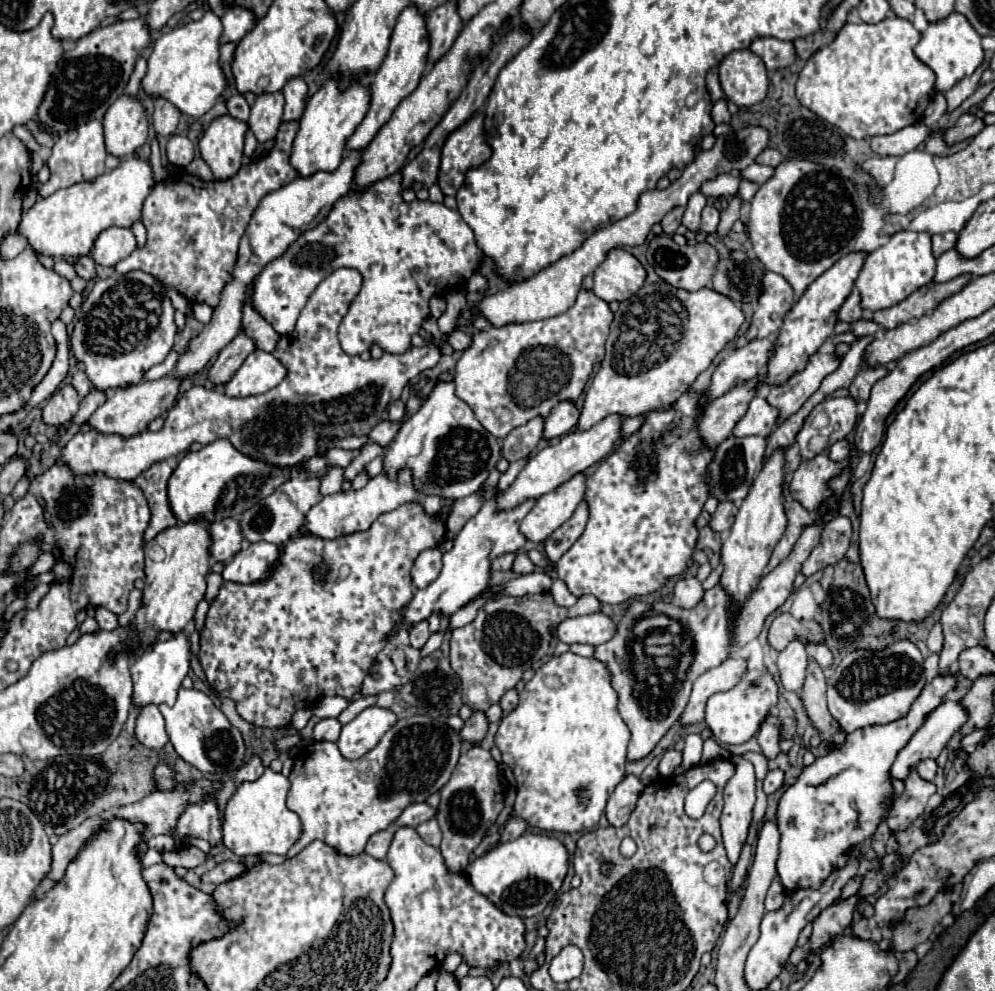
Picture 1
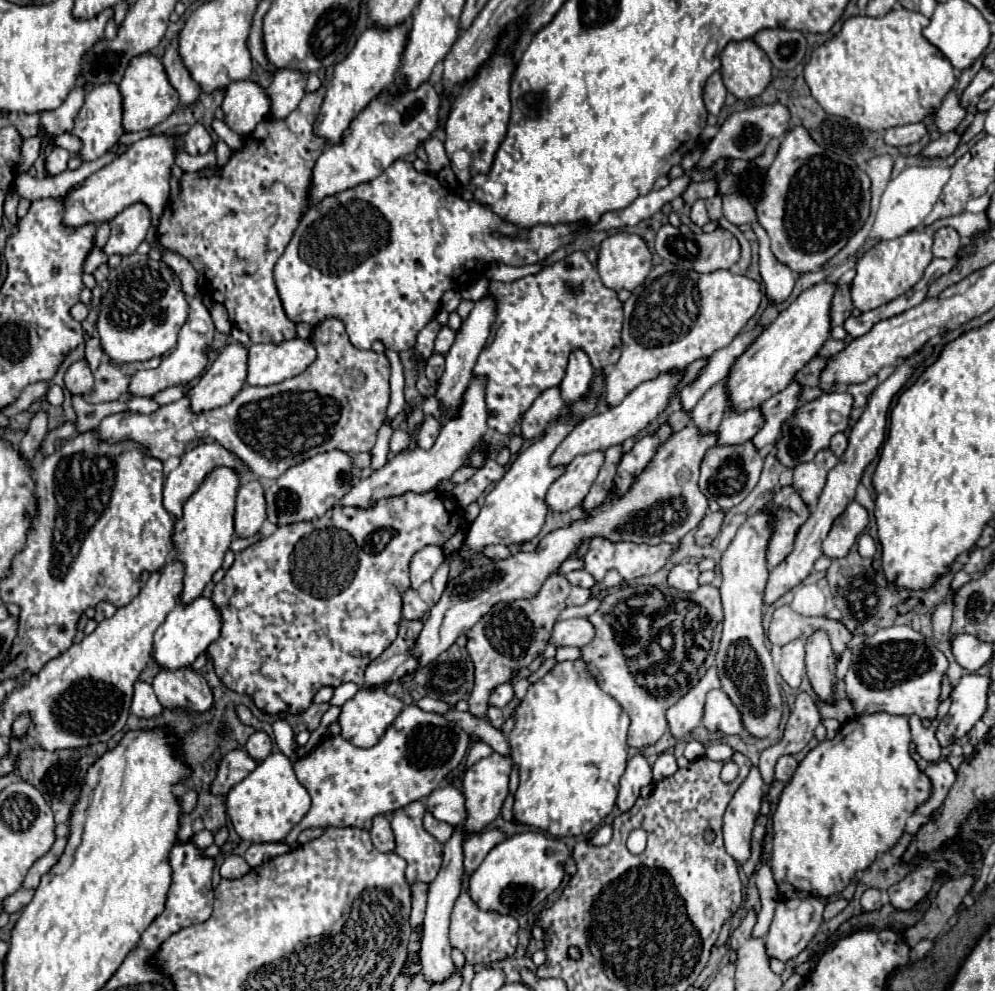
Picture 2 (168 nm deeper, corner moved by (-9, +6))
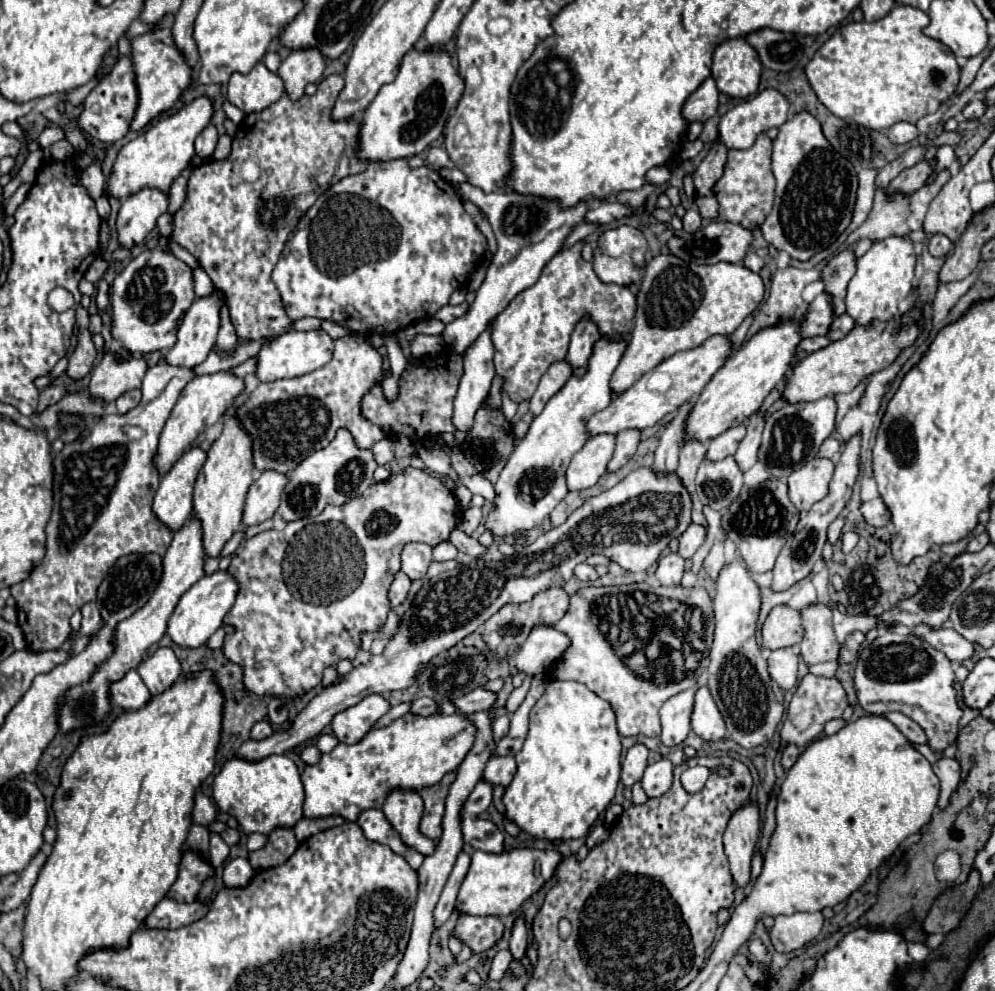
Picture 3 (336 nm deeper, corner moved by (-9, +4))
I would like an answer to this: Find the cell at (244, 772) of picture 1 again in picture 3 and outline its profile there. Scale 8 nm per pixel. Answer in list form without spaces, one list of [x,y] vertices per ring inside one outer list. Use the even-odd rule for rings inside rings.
[[[261,721],[261,723],[255,723],[255,725],[253,725],[253,729],[251,729],[251,739],[261,741],[261,739],[271,737],[271,733],[273,733],[271,725],[269,725],[269,723],[265,723],[265,721]]]

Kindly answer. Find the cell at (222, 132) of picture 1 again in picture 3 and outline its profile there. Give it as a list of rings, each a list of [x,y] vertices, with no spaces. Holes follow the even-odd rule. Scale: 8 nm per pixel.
[[[257,63],[251,73],[233,73],[229,79],[229,103],[241,109],[245,115],[259,113],[283,95],[283,81],[277,73],[271,73],[263,63]]]

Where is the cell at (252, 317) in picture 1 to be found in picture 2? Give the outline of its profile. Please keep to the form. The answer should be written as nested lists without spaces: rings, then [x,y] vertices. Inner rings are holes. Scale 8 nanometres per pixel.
[[[325,87],[307,93],[299,107],[285,119],[275,119],[273,115],[265,117],[255,131],[245,137],[243,147],[233,151],[223,167],[183,173],[179,197],[165,207],[157,227],[159,243],[189,259],[199,275],[199,291],[213,301],[223,303],[233,327],[245,331],[251,343],[281,343],[295,337],[295,323],[287,319],[287,313],[279,303],[279,293],[275,291],[273,265],[279,255],[283,255],[303,211],[307,209],[313,165],[327,145],[327,139],[313,133],[313,123],[319,115],[323,97]]]

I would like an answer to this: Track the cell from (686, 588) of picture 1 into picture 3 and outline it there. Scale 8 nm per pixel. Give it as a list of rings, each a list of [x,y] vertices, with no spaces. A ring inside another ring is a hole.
[[[669,553],[659,561],[659,567],[655,571],[655,577],[661,585],[673,587],[681,583],[681,577],[685,573],[685,559],[679,553]]]

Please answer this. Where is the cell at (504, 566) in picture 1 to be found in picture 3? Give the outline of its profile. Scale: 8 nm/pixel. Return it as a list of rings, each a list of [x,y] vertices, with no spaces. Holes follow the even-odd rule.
[[[455,529],[455,533],[451,533],[449,541],[451,541],[459,551],[463,551],[463,553],[467,553],[467,555],[471,555],[471,557],[481,557],[481,555],[487,551],[485,545],[481,545],[477,539],[465,535],[465,533],[459,531],[459,529]]]

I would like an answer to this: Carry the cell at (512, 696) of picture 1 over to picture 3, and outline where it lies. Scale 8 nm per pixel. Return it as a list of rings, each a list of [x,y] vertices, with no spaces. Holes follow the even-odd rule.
[[[481,687],[473,689],[465,697],[455,699],[455,705],[463,715],[469,715],[469,713],[475,713],[475,711],[487,711],[495,703],[497,703],[497,693],[489,691],[489,689],[481,689]]]

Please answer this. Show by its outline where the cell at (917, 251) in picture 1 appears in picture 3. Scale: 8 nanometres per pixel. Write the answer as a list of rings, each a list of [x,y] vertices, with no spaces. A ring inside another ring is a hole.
[[[887,237],[879,243],[873,243],[871,249],[857,259],[857,271],[847,285],[847,313],[855,319],[857,325],[867,325],[871,321],[889,321],[897,315],[897,305],[903,301],[915,281],[917,251],[909,237]]]

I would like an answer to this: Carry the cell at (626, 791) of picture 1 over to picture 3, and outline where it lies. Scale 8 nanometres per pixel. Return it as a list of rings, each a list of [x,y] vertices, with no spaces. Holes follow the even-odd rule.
[[[633,745],[623,761],[621,769],[621,783],[623,783],[623,795],[625,799],[631,799],[631,787],[641,781],[643,771],[647,767],[647,747],[645,745]]]

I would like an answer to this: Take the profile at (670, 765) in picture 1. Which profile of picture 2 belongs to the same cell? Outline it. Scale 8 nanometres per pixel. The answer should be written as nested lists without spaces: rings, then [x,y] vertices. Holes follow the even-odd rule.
[[[661,753],[653,765],[653,783],[663,781],[665,777],[671,777],[677,771],[677,759],[673,757],[673,753]]]

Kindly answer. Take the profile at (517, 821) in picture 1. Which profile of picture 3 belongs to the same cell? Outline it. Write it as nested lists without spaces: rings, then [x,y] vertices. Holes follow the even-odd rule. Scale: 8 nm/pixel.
[[[463,849],[457,855],[457,863],[455,863],[455,867],[447,879],[447,885],[441,893],[439,905],[435,907],[435,927],[441,927],[449,919],[449,915],[453,913],[455,903],[457,903],[457,893],[459,893],[459,887],[467,875],[467,871],[469,871],[469,865],[471,865],[471,855],[469,855],[469,851]]]

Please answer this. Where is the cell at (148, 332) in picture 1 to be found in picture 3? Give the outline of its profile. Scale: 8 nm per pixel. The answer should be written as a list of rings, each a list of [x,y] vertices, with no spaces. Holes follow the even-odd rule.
[[[161,249],[143,251],[133,257],[113,281],[111,293],[111,335],[121,341],[121,347],[131,355],[147,355],[175,345],[177,327],[183,313],[191,307],[193,271],[175,255]]]

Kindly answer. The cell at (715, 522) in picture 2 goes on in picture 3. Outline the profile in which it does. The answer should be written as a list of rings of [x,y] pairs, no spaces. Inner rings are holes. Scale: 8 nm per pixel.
[[[693,523],[693,525],[681,535],[679,555],[681,555],[683,559],[691,559],[691,557],[695,555],[695,551],[703,545],[705,537],[707,537],[707,527]]]

